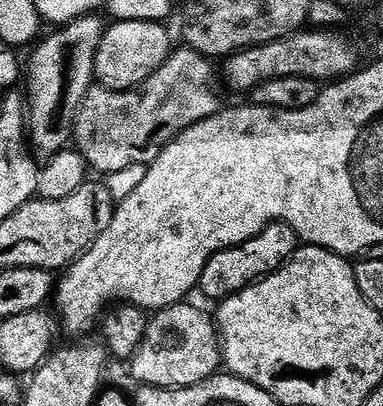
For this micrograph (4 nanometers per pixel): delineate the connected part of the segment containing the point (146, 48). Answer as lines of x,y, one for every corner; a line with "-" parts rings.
117,21
110,24
95,59
96,80
102,81
112,91
135,89
149,80
149,76
164,65
171,52
169,33
165,27
156,21

